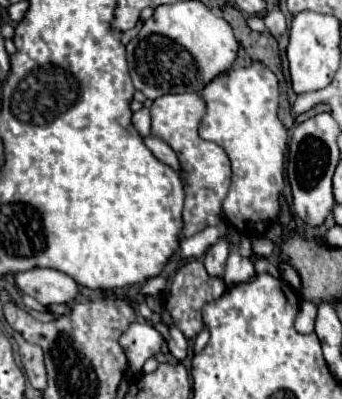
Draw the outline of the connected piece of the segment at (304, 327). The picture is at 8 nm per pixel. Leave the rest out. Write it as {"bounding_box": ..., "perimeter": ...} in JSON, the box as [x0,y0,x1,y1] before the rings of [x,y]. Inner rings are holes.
{"bounding_box":[296,298,316,334],"perimeter":[[[300,298],[300,310],[298,310],[298,316],[296,316],[296,330],[300,334],[310,334],[314,332],[314,318],[316,318],[316,306],[304,298]]]}

